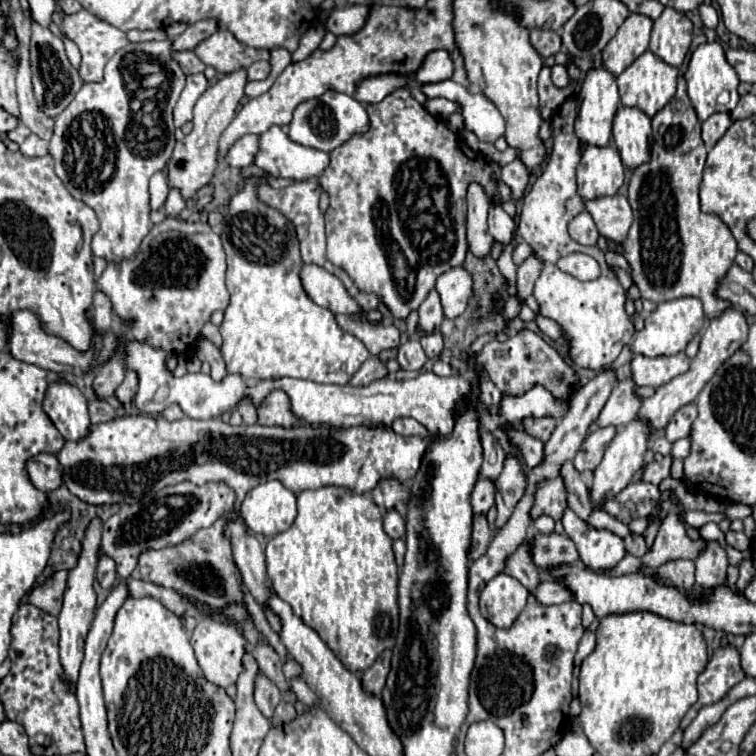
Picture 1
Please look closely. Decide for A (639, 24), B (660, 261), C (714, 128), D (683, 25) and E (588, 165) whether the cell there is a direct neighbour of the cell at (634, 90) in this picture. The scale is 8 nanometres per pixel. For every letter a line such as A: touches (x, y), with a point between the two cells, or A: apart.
A: touches (631, 63)
B: touches (671, 97)
C: apart
D: touches (661, 59)
E: apart

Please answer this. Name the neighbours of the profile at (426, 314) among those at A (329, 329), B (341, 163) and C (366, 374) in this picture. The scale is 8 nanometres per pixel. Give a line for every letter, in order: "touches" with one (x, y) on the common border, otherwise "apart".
A: apart
B: touches (425, 298)
C: apart

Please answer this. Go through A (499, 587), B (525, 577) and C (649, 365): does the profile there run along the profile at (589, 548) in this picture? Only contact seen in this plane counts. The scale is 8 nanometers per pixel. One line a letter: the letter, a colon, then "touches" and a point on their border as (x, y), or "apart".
A: apart
B: apart
C: apart

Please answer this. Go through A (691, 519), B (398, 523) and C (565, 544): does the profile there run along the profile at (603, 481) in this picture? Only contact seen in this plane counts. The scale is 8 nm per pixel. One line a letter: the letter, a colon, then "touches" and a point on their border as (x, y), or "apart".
A: apart
B: apart
C: apart

